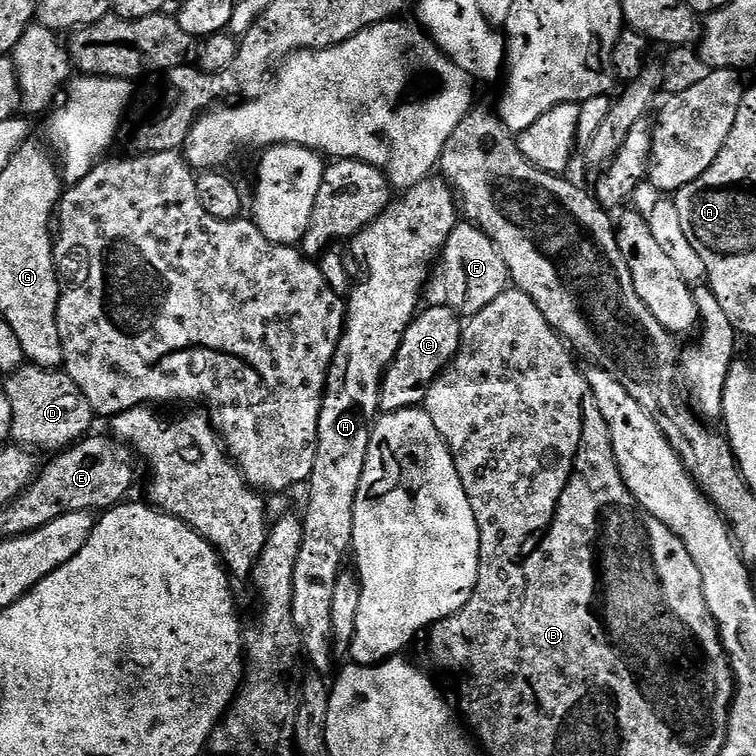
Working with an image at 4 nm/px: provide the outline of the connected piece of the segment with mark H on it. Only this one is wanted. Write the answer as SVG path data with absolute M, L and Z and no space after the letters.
M433 174L425 177L424 180L413 185L412 188L403 189L402 194L391 201L388 207L380 216L374 217L370 223L355 236L351 237L352 256L360 263L360 268L364 273L360 276L360 281L351 285L350 291L346 296L346 311L344 313L344 333L340 336L340 341L336 347L336 353L332 359L332 365L328 371L328 385L324 387L324 401L322 402L322 410L318 418L318 438L316 439L316 457L314 458L314 470L312 478L307 485L308 488L308 505L302 511L302 519L304 529L302 530L302 546L298 550L298 558L294 562L294 606L292 613L294 614L294 626L298 626L300 634L300 643L302 645L303 655L313 664L315 671L320 674L328 674L332 668L332 656L334 657L334 645L332 643L332 631L334 630L333 619L330 618L330 609L332 608L334 599L334 582L338 582L338 574L342 570L340 564L344 560L344 555L349 555L352 547L352 531L354 530L354 502L358 498L358 486L362 482L362 470L366 466L366 454L370 446L370 438L372 437L372 425L377 419L380 412L380 387L384 381L384 372L392 364L392 360L402 346L402 338L406 334L406 330L412 324L418 315L420 304L420 291L424 288L424 283L428 280L428 271L432 268L432 263L437 263L438 257L443 253L446 238L450 238L450 234L456 228L458 223L458 196L451 184L444 179L443 175Z

